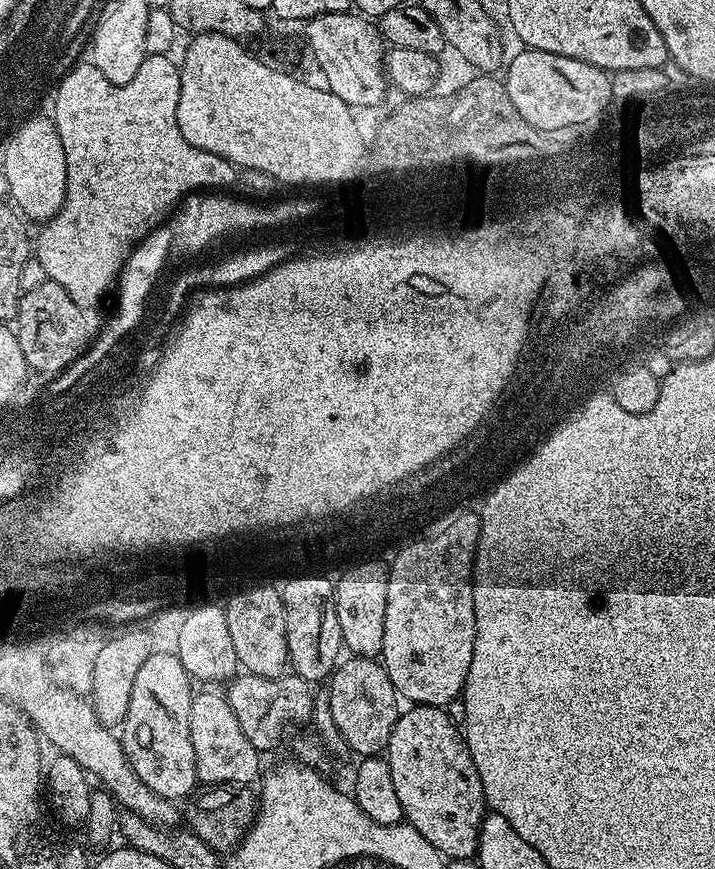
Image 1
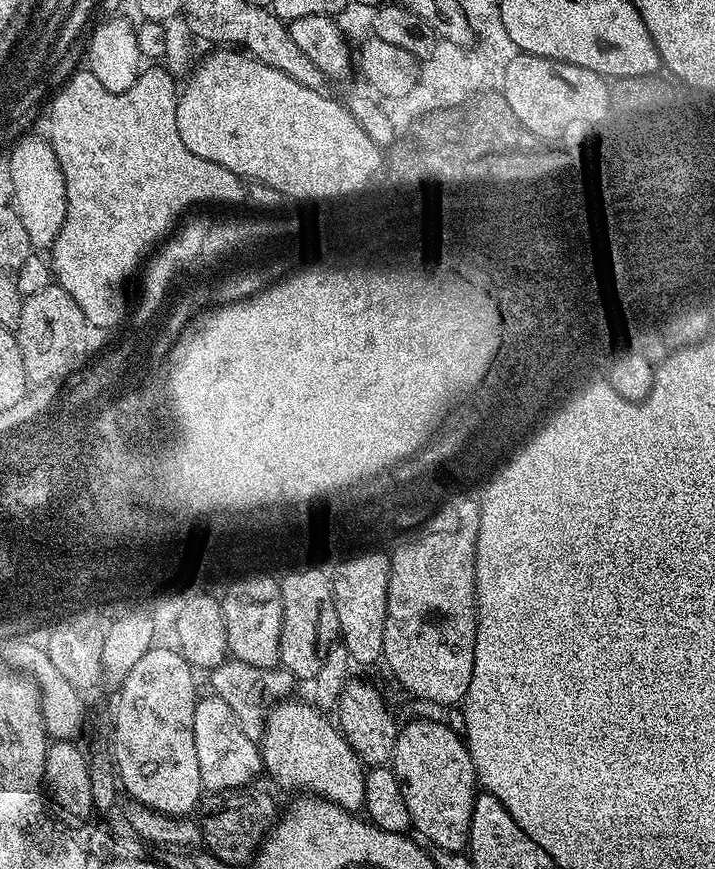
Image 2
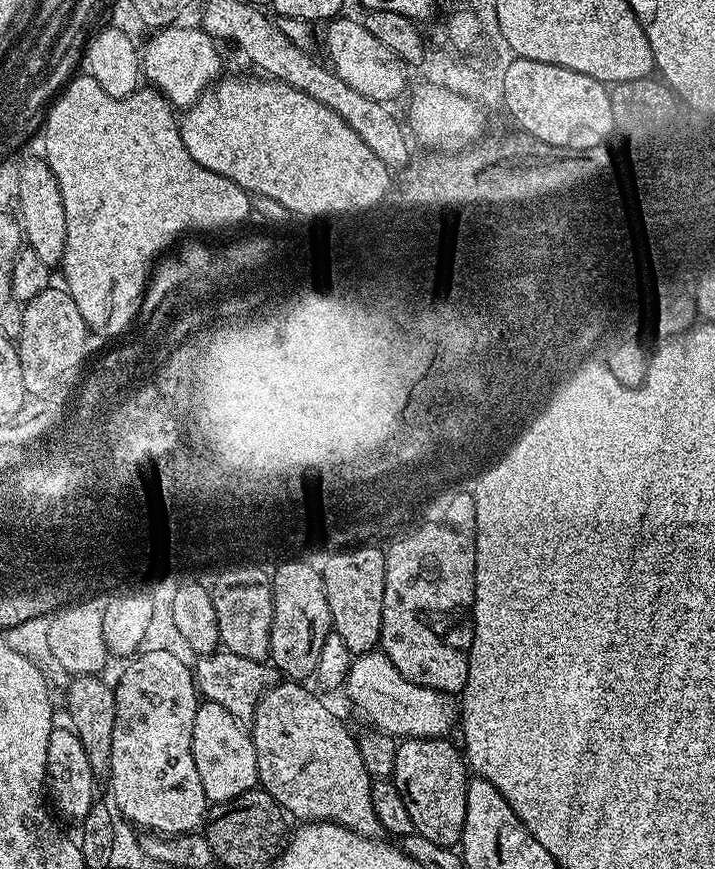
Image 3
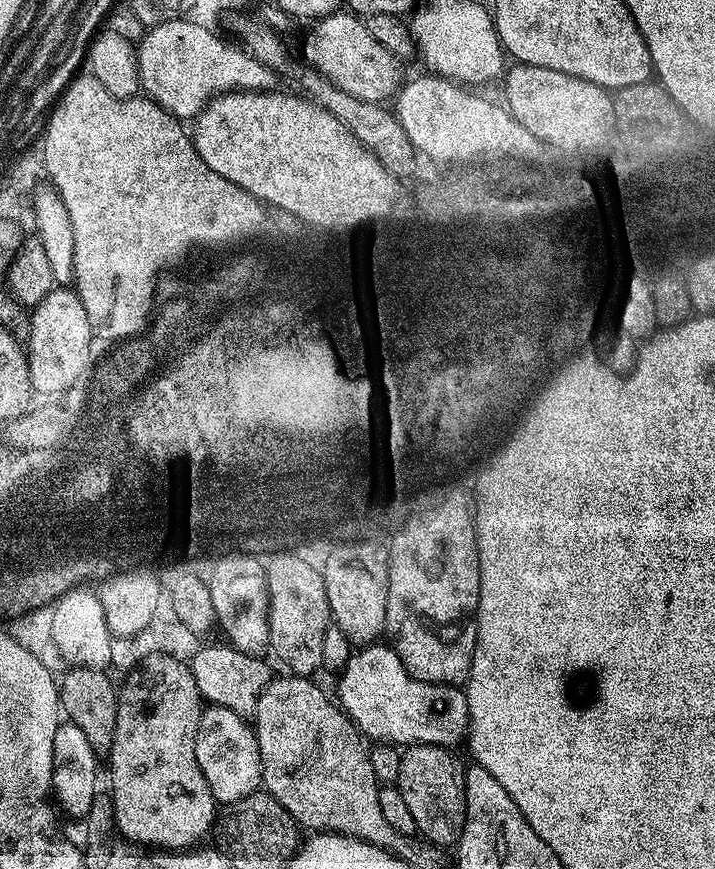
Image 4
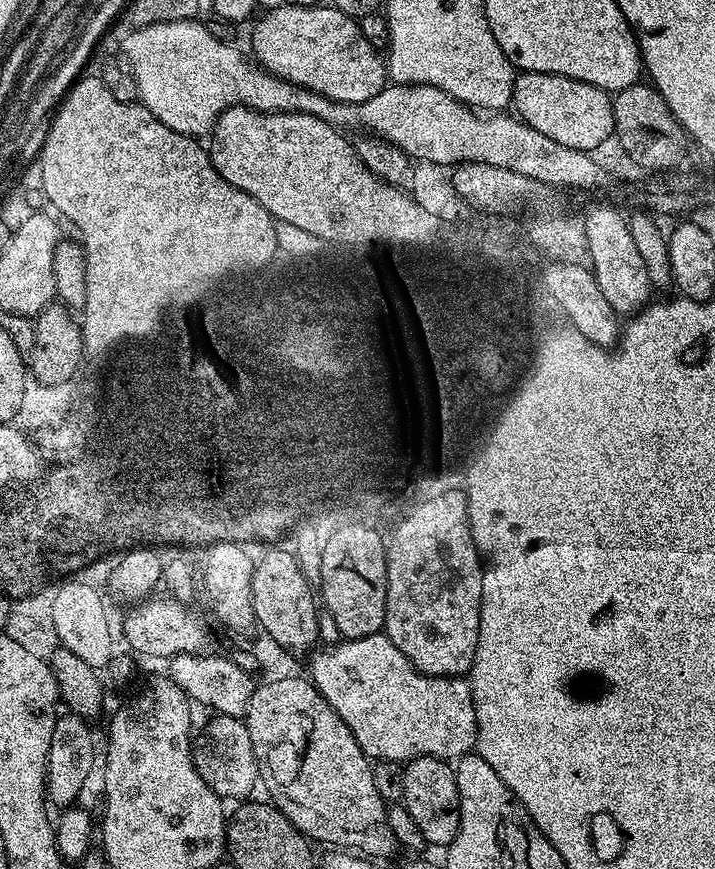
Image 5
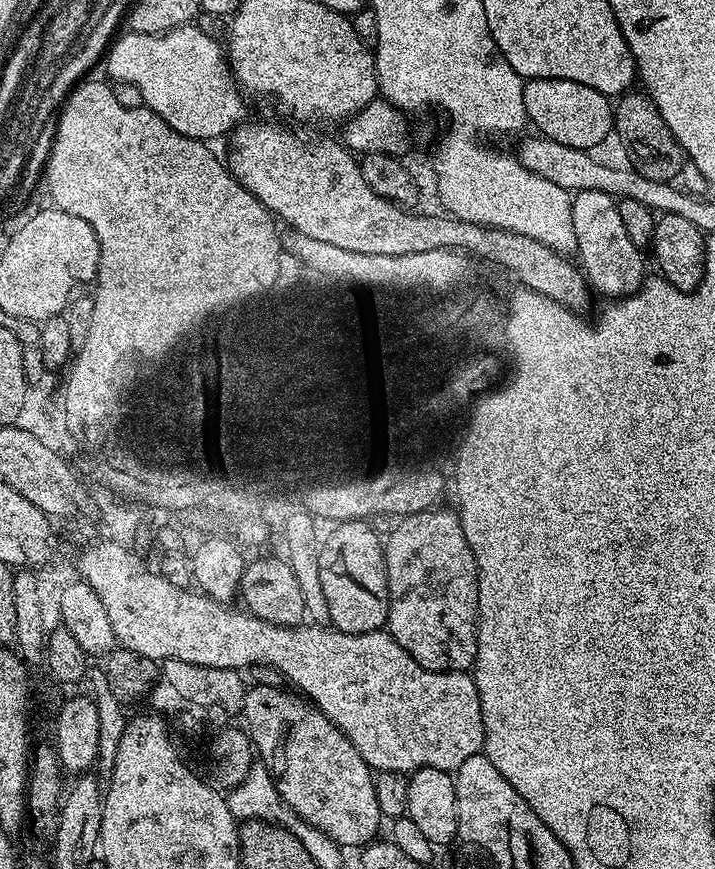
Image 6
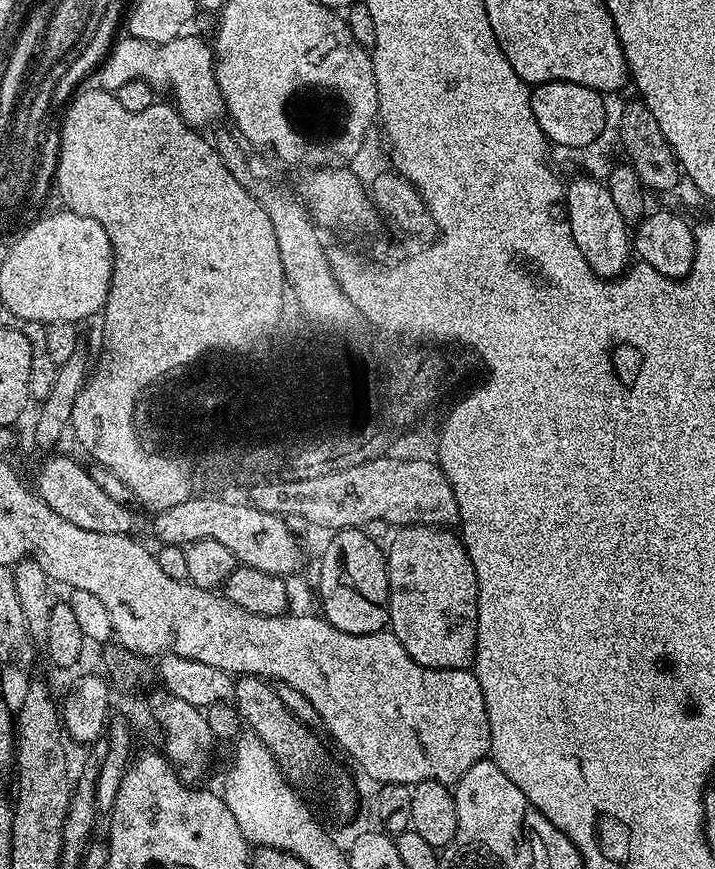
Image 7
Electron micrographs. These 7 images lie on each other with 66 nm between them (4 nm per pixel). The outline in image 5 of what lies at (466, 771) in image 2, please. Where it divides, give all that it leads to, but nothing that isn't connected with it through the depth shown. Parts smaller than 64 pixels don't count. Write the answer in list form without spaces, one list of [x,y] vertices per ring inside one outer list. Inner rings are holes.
[[[419,756],[403,765],[406,790],[402,801],[404,809],[418,822],[425,845],[447,846],[454,842],[460,825],[460,791],[456,785],[453,765],[433,756]]]

